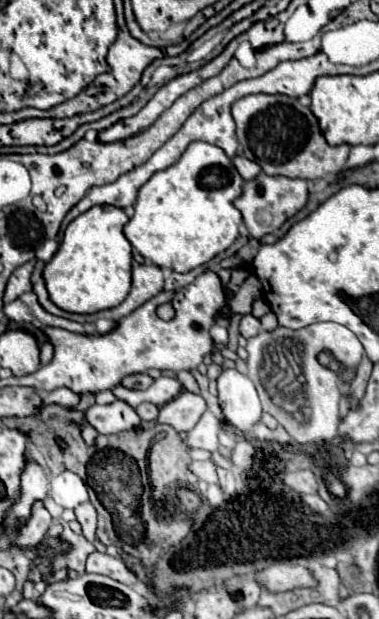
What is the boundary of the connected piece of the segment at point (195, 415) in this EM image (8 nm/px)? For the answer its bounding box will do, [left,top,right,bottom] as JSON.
[156,390,206,432]

